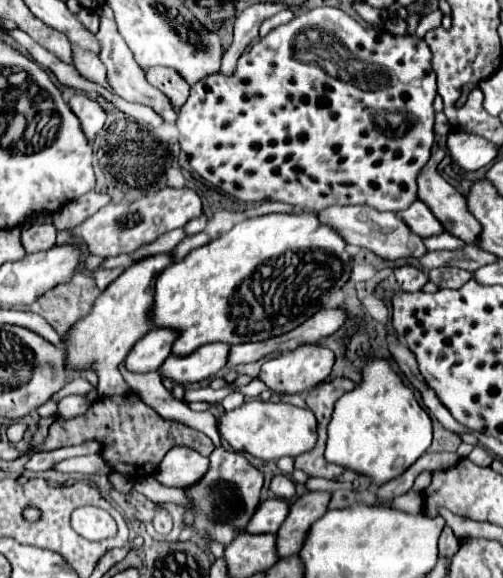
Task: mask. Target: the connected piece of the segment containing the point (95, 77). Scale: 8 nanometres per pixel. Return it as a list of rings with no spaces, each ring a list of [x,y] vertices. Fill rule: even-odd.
[[[72,46],[72,48],[74,48],[74,64],[76,64],[76,70],[82,76],[86,76],[88,80],[98,82],[100,86],[104,86],[108,92],[114,94],[112,86],[106,80],[106,66],[102,64],[102,60],[96,54],[86,54],[86,50],[78,50],[78,46]]]

